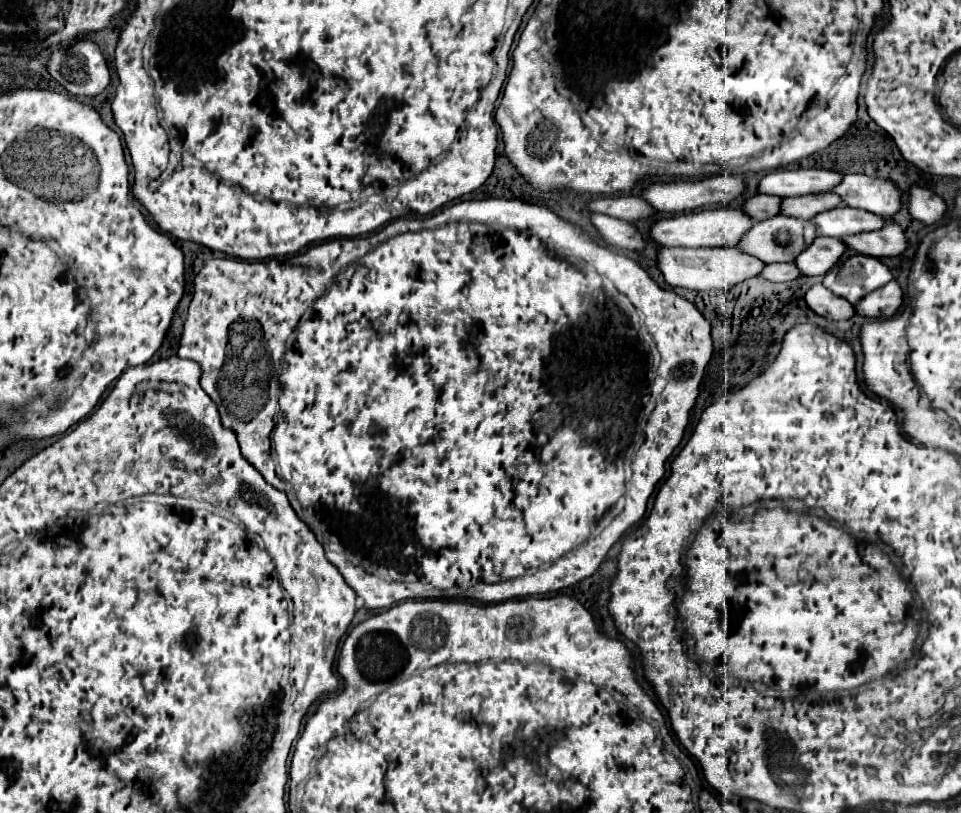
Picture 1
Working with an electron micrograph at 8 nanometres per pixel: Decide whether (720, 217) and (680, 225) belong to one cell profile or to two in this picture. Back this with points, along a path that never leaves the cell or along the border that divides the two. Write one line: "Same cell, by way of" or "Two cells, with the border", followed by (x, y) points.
Same cell, by way of (700, 224)

